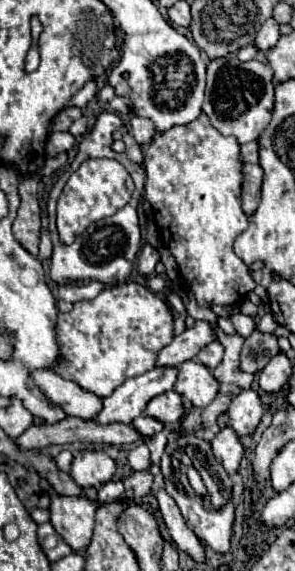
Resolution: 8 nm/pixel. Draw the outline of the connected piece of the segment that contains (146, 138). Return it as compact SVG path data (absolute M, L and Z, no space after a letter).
M133 117L127 125L127 131L135 137L135 141L139 143L139 145L149 145L149 141L153 139L153 135L155 135L155 125L153 125L153 121L149 121L149 119L145 119L145 117Z

